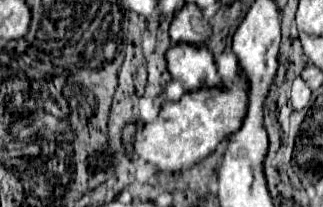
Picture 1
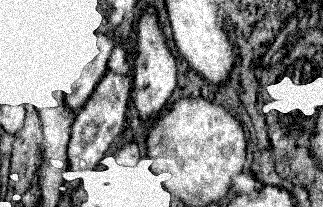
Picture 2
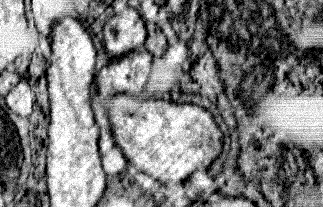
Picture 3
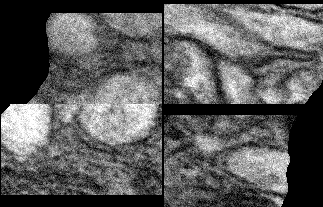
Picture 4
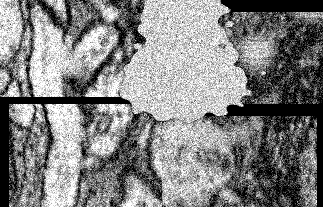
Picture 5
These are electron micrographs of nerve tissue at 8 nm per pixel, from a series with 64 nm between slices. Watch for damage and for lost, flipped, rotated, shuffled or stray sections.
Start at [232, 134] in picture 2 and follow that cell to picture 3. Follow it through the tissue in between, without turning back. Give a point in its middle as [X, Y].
[168, 141]

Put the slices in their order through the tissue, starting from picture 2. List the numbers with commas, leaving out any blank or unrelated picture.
2, 5, 4, 3, 1

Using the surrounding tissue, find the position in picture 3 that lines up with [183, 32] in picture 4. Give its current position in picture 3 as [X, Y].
[84, 111]

